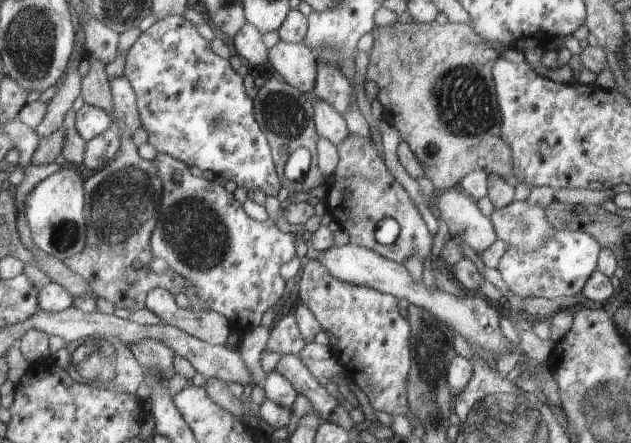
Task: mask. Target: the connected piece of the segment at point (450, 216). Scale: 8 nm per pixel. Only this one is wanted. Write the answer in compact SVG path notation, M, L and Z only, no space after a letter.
M460 187L437 192L434 208L447 224L452 238L460 236L476 253L482 253L496 242L491 219L482 214L477 201Z

